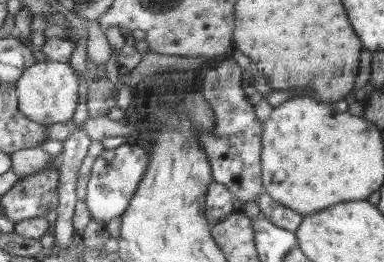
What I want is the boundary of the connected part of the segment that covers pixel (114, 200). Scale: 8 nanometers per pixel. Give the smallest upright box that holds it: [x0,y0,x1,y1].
[84,141,150,226]

